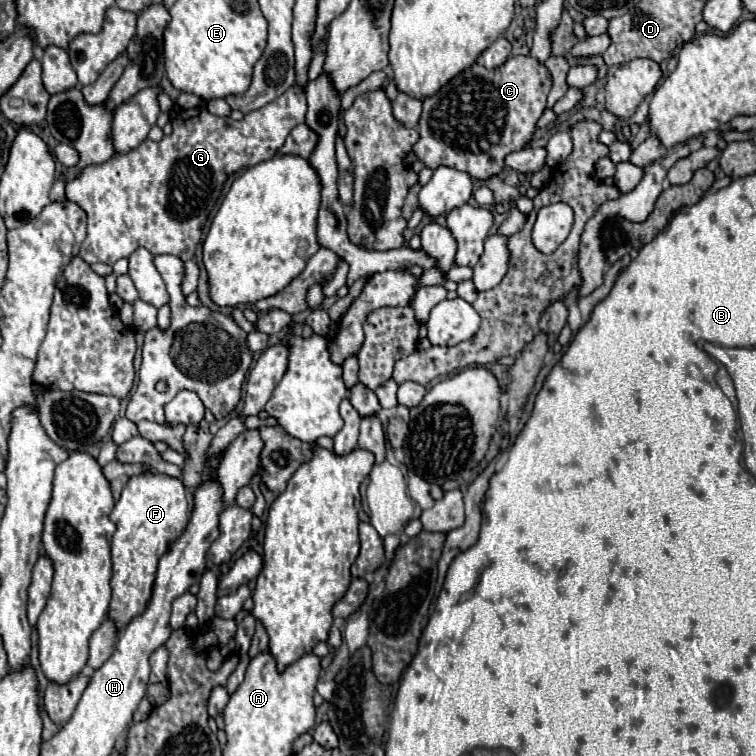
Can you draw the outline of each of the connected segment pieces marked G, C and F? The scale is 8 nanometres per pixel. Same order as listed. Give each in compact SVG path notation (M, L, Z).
M291 86L273 102L265 104L259 110L253 110L243 116L243 120L233 120L231 116L213 116L205 108L183 110L173 118L173 134L165 136L161 142L143 140L137 148L125 154L115 154L107 164L89 164L75 176L75 180L67 182L65 196L77 202L87 212L87 238L81 244L79 256L89 262L105 262L113 264L119 258L131 256L135 248L143 246L153 256L157 254L175 254L181 260L191 260L197 244L201 242L203 226L213 210L225 180L247 166L255 166L263 160L275 156L289 132L305 120L307 102L301 86Z
M511 56L497 70L475 64L455 76L435 96L423 100L419 140L413 152L431 170L449 166L467 172L475 180L499 176L505 168L505 156L529 146L537 120L545 112L551 84L551 72L533 56Z
M151 470L139 476L131 476L113 512L109 514L109 520L117 526L117 532L111 540L113 598L109 618L115 620L119 630L123 630L131 622L131 618L135 618L139 612L143 612L143 608L147 608L157 572L157 562L167 552L169 544L181 536L189 522L189 502L185 486L179 478Z

